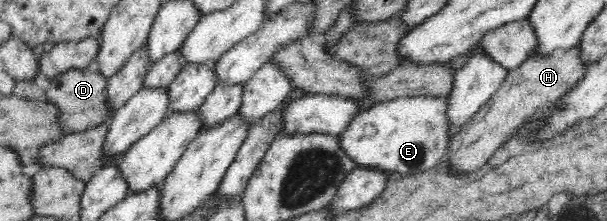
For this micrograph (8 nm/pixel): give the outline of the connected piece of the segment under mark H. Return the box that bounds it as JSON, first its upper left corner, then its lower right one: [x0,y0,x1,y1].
[443,44,589,175]

